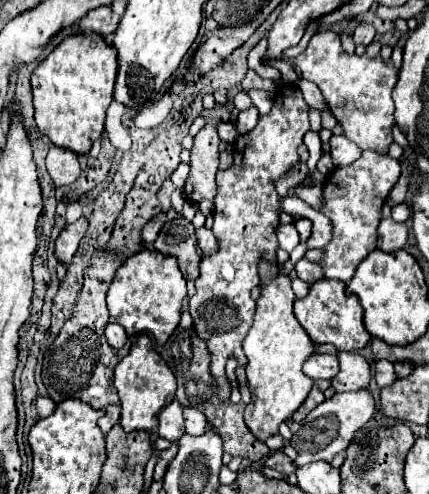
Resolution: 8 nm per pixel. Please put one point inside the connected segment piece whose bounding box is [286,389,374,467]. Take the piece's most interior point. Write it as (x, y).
(327, 430)

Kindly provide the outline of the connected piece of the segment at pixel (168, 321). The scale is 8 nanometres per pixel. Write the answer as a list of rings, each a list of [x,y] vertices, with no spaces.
[[[148,249],[132,255],[118,267],[106,293],[110,317],[120,323],[128,335],[150,333],[158,345],[164,345],[178,327],[184,299],[186,279],[178,269],[176,259]]]

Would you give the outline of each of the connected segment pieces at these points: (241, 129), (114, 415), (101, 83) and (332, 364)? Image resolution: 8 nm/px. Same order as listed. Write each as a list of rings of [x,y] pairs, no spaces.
[[[251,106],[250,108],[240,111],[238,114],[238,122],[236,123],[236,119],[231,117],[230,122],[236,125],[237,130],[240,135],[251,131],[257,124],[259,119],[258,110],[256,107]]]
[[[108,405],[104,411],[106,411],[106,415],[98,421],[98,425],[100,425],[102,433],[108,433],[120,419],[120,405]]]
[[[98,33],[68,35],[32,73],[34,119],[54,145],[84,155],[104,131],[106,109],[112,103],[118,55]]]
[[[314,353],[304,363],[304,373],[314,381],[316,379],[334,379],[336,373],[338,373],[338,357],[336,355]]]

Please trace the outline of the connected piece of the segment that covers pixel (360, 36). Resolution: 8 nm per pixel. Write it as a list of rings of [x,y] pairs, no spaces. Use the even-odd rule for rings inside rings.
[[[360,23],[360,25],[354,29],[354,33],[352,33],[354,43],[356,43],[356,45],[364,45],[364,47],[372,43],[374,35],[376,35],[376,29],[374,29],[370,23]]]

